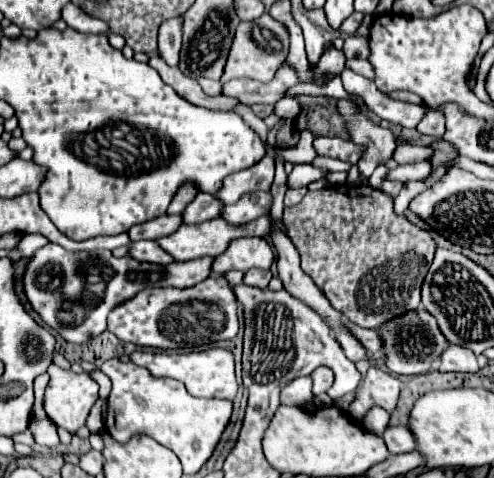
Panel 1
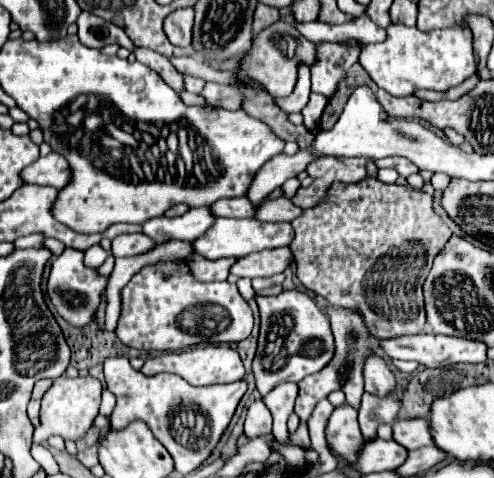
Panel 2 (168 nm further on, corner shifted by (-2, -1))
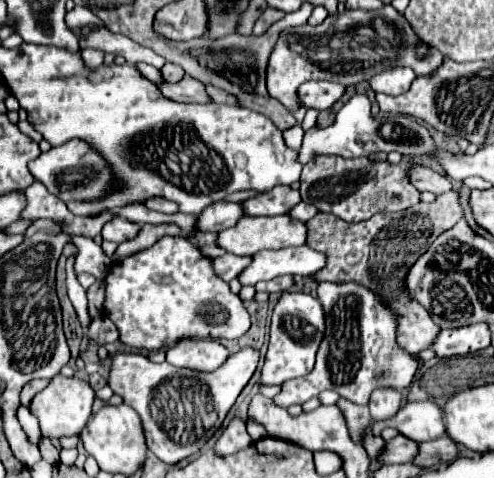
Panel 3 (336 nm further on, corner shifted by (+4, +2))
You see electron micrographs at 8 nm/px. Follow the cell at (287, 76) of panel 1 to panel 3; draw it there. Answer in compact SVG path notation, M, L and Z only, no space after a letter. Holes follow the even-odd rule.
M184 76L180 82L174 82L174 84L160 82L156 86L166 98L174 102L208 102L210 100L204 90L204 84L190 76Z

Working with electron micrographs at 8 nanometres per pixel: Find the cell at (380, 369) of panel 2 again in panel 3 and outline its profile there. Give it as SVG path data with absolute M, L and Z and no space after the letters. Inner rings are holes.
M376 390L370 398L370 414L372 414L372 420L374 422L380 422L380 420L388 420L392 418L398 410L400 410L400 400L402 400L402 394L398 390Z

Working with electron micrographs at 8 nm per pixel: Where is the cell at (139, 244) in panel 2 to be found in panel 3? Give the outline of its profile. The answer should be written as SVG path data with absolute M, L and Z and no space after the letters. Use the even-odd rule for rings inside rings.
M114 218L114 220L106 222L106 226L102 228L102 238L120 244L120 242L126 242L126 240L134 238L138 234L138 230L140 230L138 224L122 220L122 218Z

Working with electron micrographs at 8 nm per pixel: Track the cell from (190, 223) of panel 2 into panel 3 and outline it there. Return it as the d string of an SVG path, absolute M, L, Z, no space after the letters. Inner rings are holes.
M216 202L200 212L198 216L198 230L202 232L222 232L244 218L244 206L232 202Z

